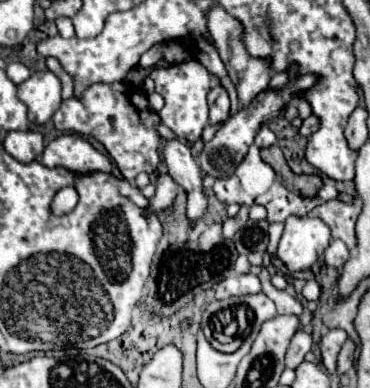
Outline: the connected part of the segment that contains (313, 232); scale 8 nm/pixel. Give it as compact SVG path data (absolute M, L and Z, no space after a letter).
M290 215L278 243L278 257L290 271L308 269L320 259L330 239L330 227L322 219Z

